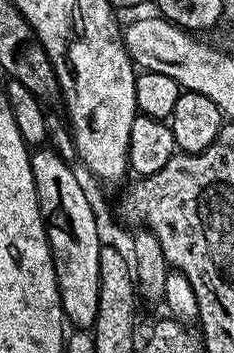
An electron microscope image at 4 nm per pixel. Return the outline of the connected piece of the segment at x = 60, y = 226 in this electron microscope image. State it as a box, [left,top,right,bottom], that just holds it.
[29,147,103,327]

